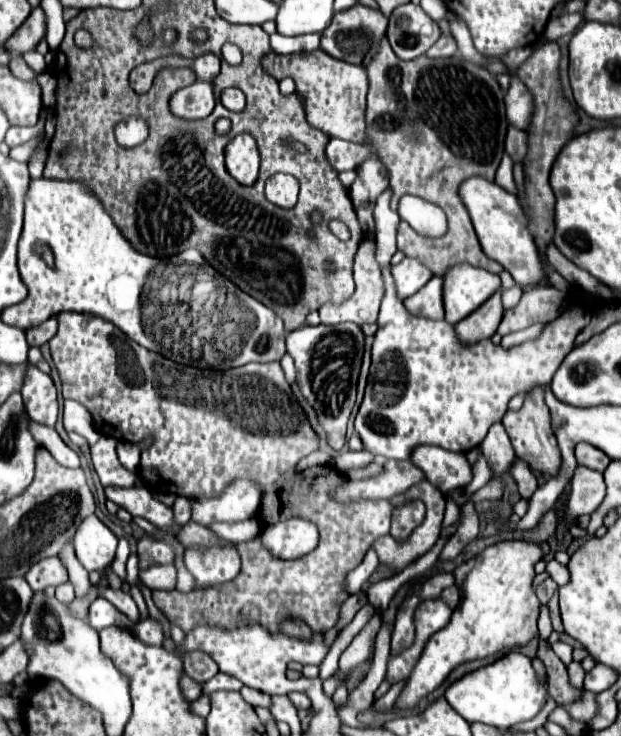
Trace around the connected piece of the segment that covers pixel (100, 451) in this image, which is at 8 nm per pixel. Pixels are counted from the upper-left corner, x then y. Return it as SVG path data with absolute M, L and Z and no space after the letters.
M102 437L94 447L92 447L92 463L94 469L102 481L104 487L132 487L136 475L126 471L118 457L116 457L116 439L112 437Z

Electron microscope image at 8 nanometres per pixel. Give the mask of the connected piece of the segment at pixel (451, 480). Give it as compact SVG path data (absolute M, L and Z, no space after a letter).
M422 445L412 453L412 463L424 471L426 479L442 493L456 487L466 487L472 481L472 465L466 453L446 451L442 447Z

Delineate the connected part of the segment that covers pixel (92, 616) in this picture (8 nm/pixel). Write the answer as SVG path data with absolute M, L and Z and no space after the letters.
M103 598L96 599L90 605L88 623L96 631L100 631L100 629L104 629L108 625L120 625L120 627L126 627L126 629L132 627L132 623L128 621L128 617L122 611L118 611L112 603Z

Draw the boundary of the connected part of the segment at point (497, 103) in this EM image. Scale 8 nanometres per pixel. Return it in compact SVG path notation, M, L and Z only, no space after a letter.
M382 41L380 53L366 67L366 71L368 71L368 79L370 79L366 119L368 119L372 147L346 143L342 139L330 139L330 143L326 145L328 161L332 163L332 167L336 171L350 171L350 169L356 169L366 159L366 151L376 151L378 157L382 159L382 163L390 171L390 189L392 189L390 207L392 209L398 207L400 197L406 193L418 195L444 209L444 213L448 217L448 231L444 237L438 237L438 239L424 237L424 235L416 233L404 221L400 221L400 225L398 225L398 249L404 251L408 257L416 257L416 259L424 261L432 269L434 275L444 275L450 267L454 267L458 263L470 263L474 267L484 267L492 273L500 273L502 265L484 255L484 251L478 243L478 237L474 233L468 209L464 207L460 193L458 193L462 181L466 181L470 177L478 175L488 181L494 181L496 169L504 155L508 119L506 119L506 111L504 111L504 91L500 89L496 77L492 73L486 73L486 69L482 69L470 61L458 59L458 55L450 57L450 59L418 57L414 61L402 61L394 55L388 41Z

